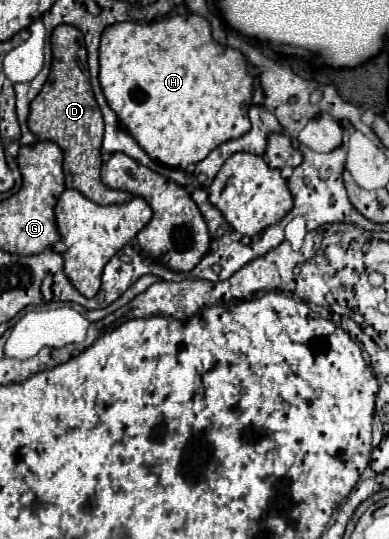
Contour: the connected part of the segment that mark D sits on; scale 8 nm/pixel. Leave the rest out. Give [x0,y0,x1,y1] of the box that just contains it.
[29,25,133,205]

